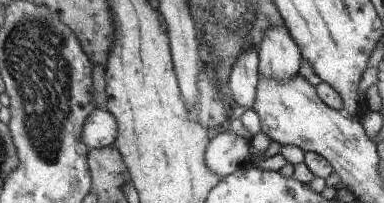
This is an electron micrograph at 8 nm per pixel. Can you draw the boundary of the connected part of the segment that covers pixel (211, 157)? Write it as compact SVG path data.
M226 130L211 139L206 152L209 168L225 178L240 168L242 163L250 162L252 155L251 140L246 135Z

